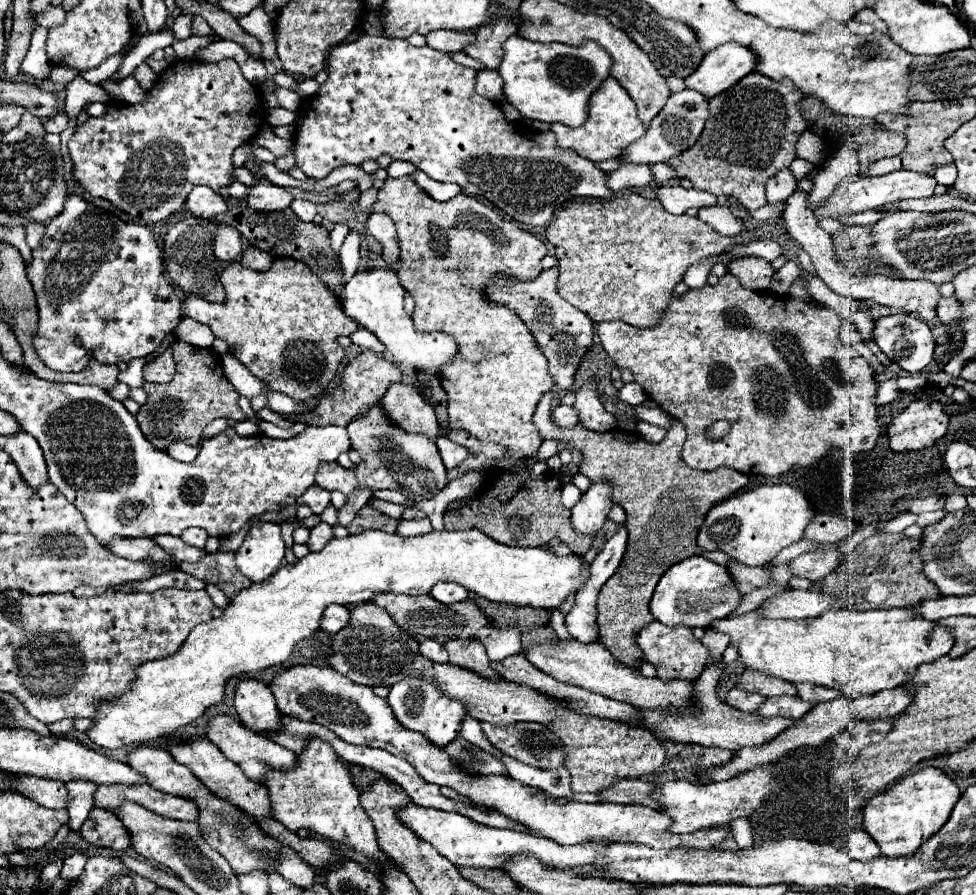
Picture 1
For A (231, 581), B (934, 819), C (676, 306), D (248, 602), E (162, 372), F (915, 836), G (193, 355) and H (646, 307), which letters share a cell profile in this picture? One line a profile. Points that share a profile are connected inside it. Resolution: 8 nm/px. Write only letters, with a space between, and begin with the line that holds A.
A
B F
C
D
E
G
H

